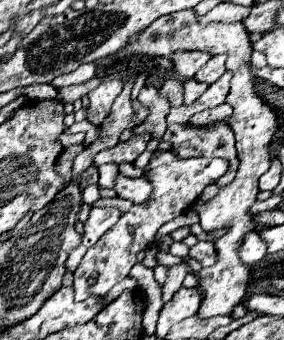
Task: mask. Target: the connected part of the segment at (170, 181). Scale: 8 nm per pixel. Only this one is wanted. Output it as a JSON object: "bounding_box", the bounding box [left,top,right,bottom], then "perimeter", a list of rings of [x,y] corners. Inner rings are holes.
{"bounding_box":[73,150,227,298],"perimeter":[[[156,150],[145,168],[145,172],[149,174],[149,182],[153,184],[151,202],[147,202],[147,206],[135,204],[127,214],[119,218],[119,222],[107,234],[103,234],[103,238],[99,238],[95,246],[87,250],[87,254],[83,256],[81,264],[75,270],[75,284],[73,284],[75,298],[85,298],[87,294],[105,296],[117,282],[121,282],[129,274],[131,266],[137,260],[137,252],[145,250],[145,246],[153,242],[159,226],[187,212],[191,202],[195,202],[195,198],[201,196],[201,192],[209,184],[217,182],[225,174],[225,170],[227,170],[225,160],[221,158],[217,160],[215,158],[180,158],[173,151]],[[91,274],[97,274],[97,284],[89,288],[87,278]]]}

